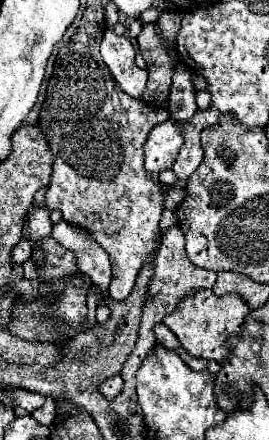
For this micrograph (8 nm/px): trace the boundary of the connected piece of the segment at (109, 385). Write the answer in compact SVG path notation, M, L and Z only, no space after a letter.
M119 373L99 383L99 391L101 391L101 395L107 397L107 399L113 399L113 397L121 391L121 387L123 387L123 379L121 379Z

